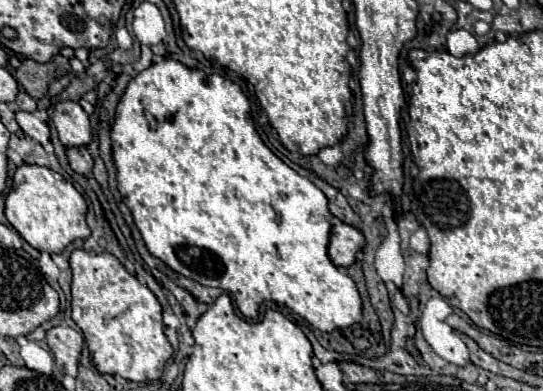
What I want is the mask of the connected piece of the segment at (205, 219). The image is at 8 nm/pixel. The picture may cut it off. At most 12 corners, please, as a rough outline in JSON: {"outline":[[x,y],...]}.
{"outline":[[178,60],[110,128],[152,256],[362,318],[328,200],[260,140],[240,86]]}

